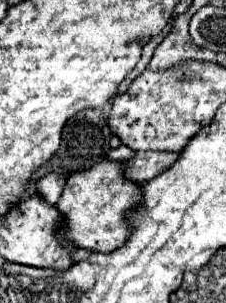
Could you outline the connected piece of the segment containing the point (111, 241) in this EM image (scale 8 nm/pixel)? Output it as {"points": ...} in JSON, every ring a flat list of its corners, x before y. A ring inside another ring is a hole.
{"points":[[99,161,89,169,75,171,55,203,63,217,63,237,77,249,107,253,119,249,131,235,125,213,141,201,141,189,123,177,123,163]]}

